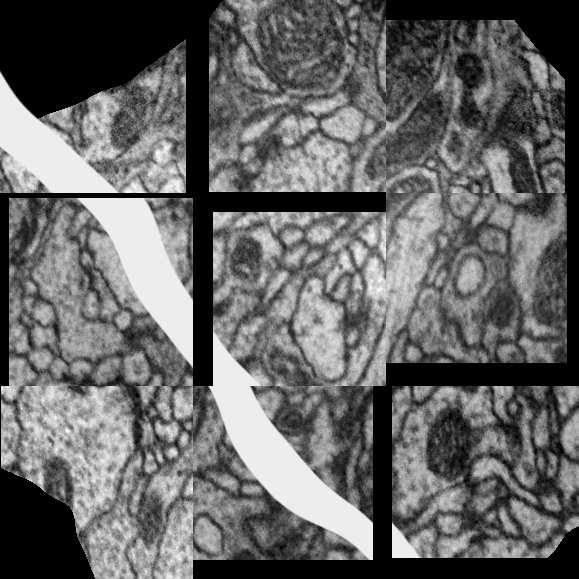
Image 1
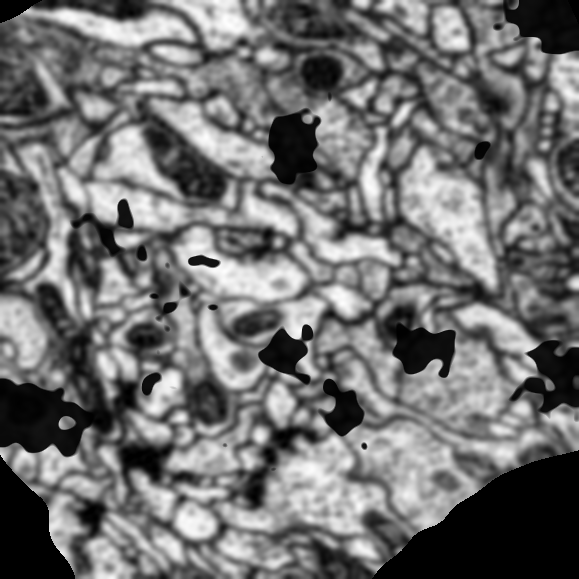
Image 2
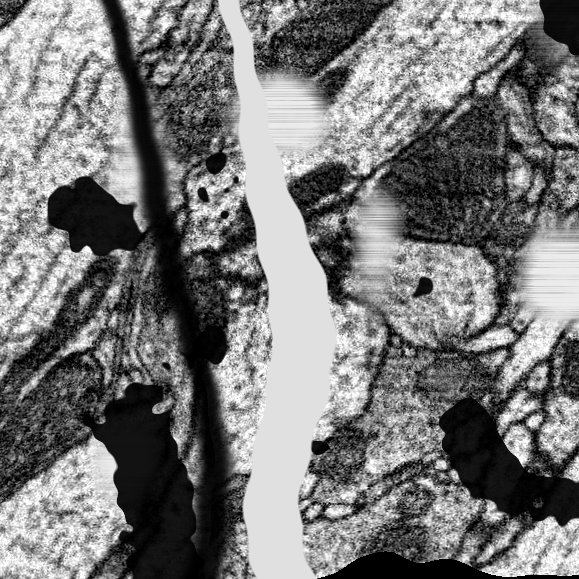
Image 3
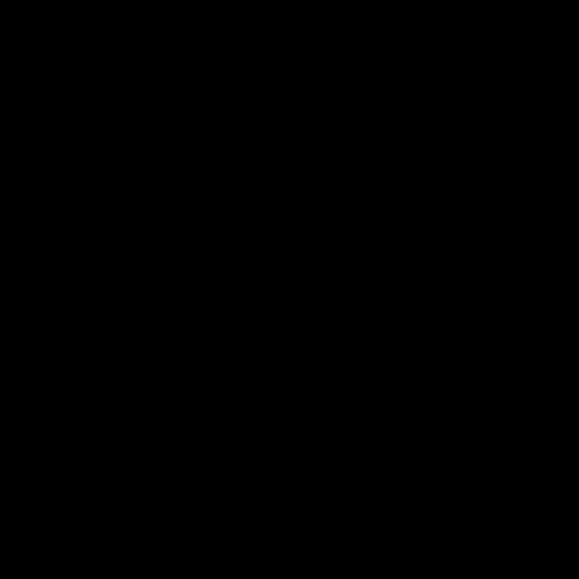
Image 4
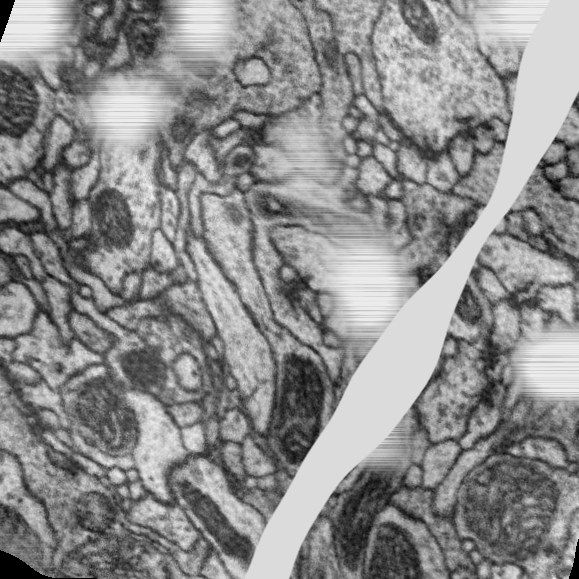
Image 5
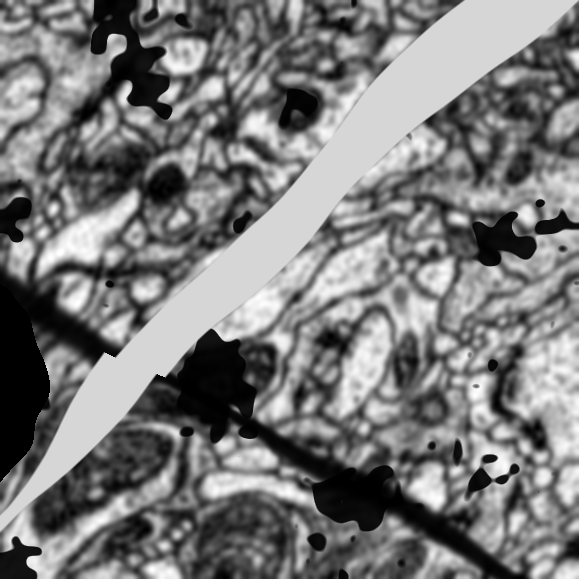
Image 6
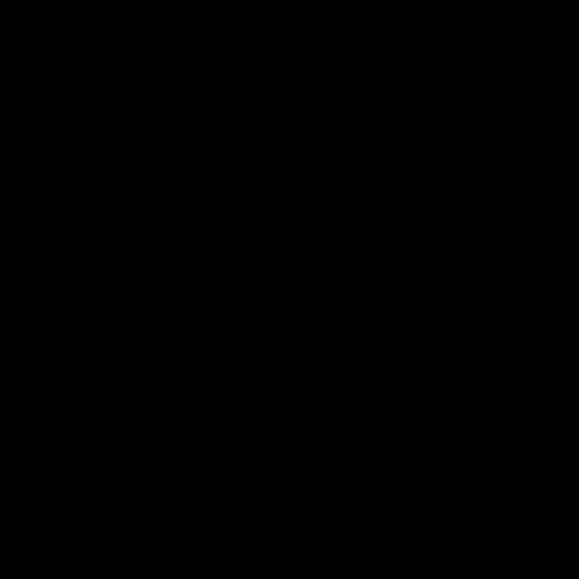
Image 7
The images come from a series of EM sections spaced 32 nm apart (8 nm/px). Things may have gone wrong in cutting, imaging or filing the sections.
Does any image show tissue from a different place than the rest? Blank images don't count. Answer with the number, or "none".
3

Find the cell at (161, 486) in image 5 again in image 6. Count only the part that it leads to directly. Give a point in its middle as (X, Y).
(81, 243)

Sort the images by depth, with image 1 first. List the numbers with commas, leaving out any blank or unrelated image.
1, 5, 6, 2

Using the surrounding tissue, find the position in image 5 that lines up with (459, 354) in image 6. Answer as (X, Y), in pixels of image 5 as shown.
(367, 174)

